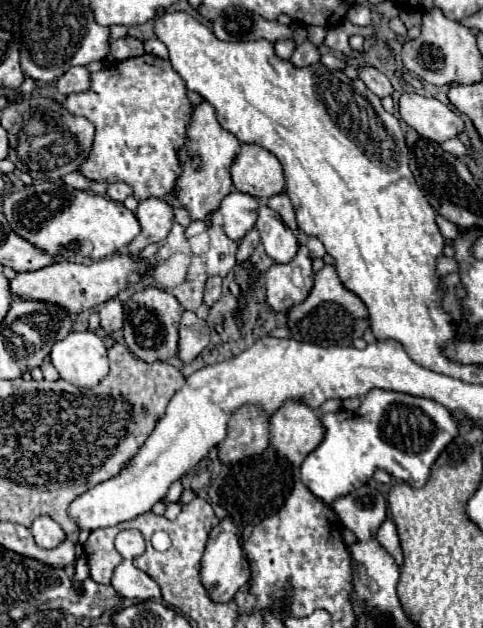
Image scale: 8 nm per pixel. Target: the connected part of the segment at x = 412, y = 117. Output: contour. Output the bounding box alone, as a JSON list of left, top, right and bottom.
[399,93,463,143]

